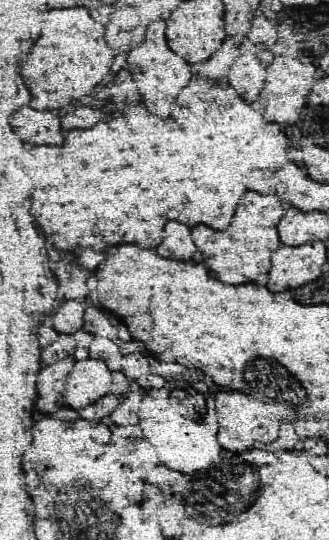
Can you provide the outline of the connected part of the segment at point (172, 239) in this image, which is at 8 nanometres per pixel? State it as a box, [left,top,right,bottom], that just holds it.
[157,222,195,260]

